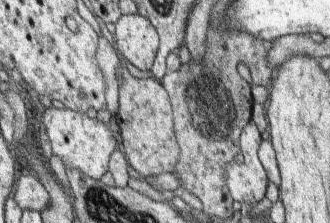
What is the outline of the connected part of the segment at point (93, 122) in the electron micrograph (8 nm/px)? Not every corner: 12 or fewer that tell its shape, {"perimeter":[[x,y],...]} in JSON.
{"perimeter":[[42,109],[52,155],[100,180],[118,149],[109,124]]}

